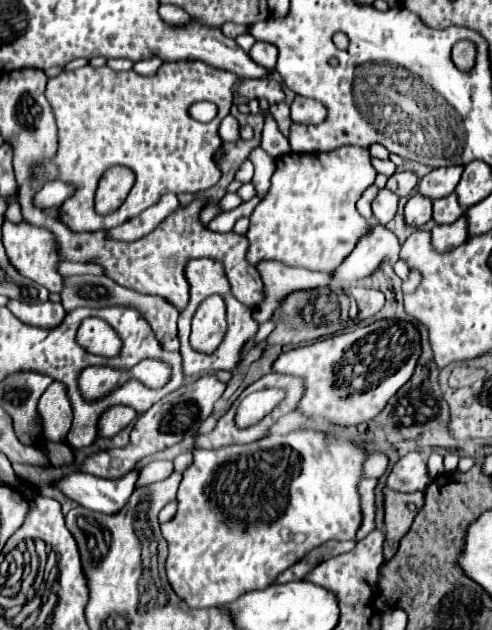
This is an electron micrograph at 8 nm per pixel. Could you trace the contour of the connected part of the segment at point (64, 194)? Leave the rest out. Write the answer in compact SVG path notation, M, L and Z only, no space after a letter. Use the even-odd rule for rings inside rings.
M48 182L44 184L36 196L34 196L34 204L36 208L52 208L52 206L60 206L60 202L64 202L64 198L68 198L72 194L72 186L64 184L64 182Z

